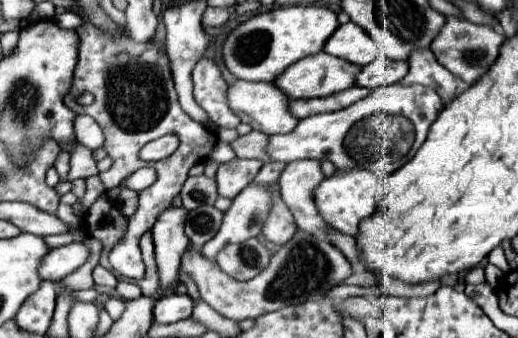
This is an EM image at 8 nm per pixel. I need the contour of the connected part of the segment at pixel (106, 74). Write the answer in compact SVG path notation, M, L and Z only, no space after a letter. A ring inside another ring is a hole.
M84 20L84 26L78 28L78 36L80 36L80 58L74 70L74 86L70 94L64 98L64 104L76 114L92 116L104 130L106 136L104 148L108 156L114 160L114 164L110 170L100 174L102 182L118 186L126 176L134 174L138 168L144 166L154 168L158 174L152 186L138 192L138 208L128 218L126 238L110 252L110 264L116 272L120 272L126 278L142 278L144 262L138 248L140 236L152 230L162 210L172 206L174 196L180 194L180 188L188 178L188 170L210 156L218 138L212 136L208 128L194 122L180 108L178 94L174 90L172 74L168 68L168 58L158 52L156 40L146 44L132 42L128 30L122 30L122 34L108 38L98 28L90 26L88 20ZM82 92L94 94L94 102L90 106L78 106L78 94ZM166 134L176 134L180 138L180 146L172 154L172 160L160 160L156 164L142 162L138 158L140 148L146 142Z

